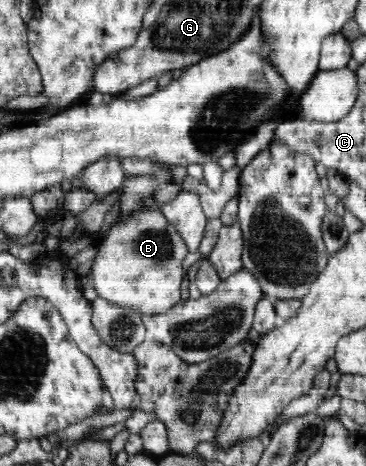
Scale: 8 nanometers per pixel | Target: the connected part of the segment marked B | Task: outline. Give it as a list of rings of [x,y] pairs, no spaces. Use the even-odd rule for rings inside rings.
[[[140,209],[129,217],[112,225],[96,244],[98,256],[92,264],[89,277],[98,297],[122,308],[134,310],[138,315],[162,315],[168,313],[181,300],[181,283],[184,275],[184,259],[189,253],[185,240],[176,227],[162,214],[162,210]]]

